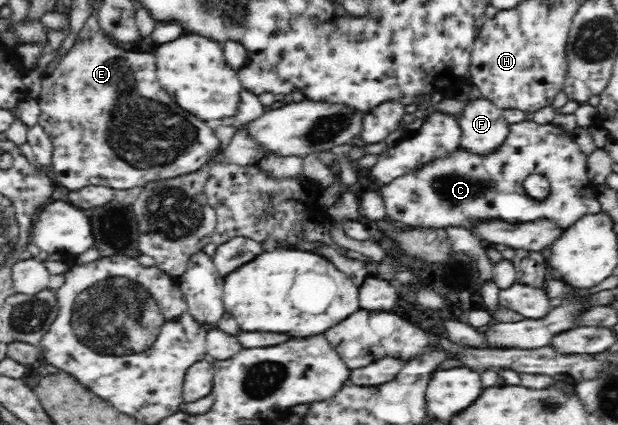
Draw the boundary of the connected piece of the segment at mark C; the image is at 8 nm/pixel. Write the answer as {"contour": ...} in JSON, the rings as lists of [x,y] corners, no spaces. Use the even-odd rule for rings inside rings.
{"contour":[[[531,120],[510,124],[508,129],[505,140],[489,152],[479,154],[457,146],[451,152],[421,163],[391,182],[382,184],[380,191],[387,205],[388,218],[409,226],[462,228],[473,233],[478,230],[479,224],[494,223],[495,220],[517,224],[548,218],[567,228],[582,216],[602,212],[596,199],[596,185],[588,175],[588,156],[575,138],[567,136],[561,127],[537,124]],[[531,174],[541,174],[549,181],[549,194],[542,200],[529,196],[523,187],[523,181]]]}

